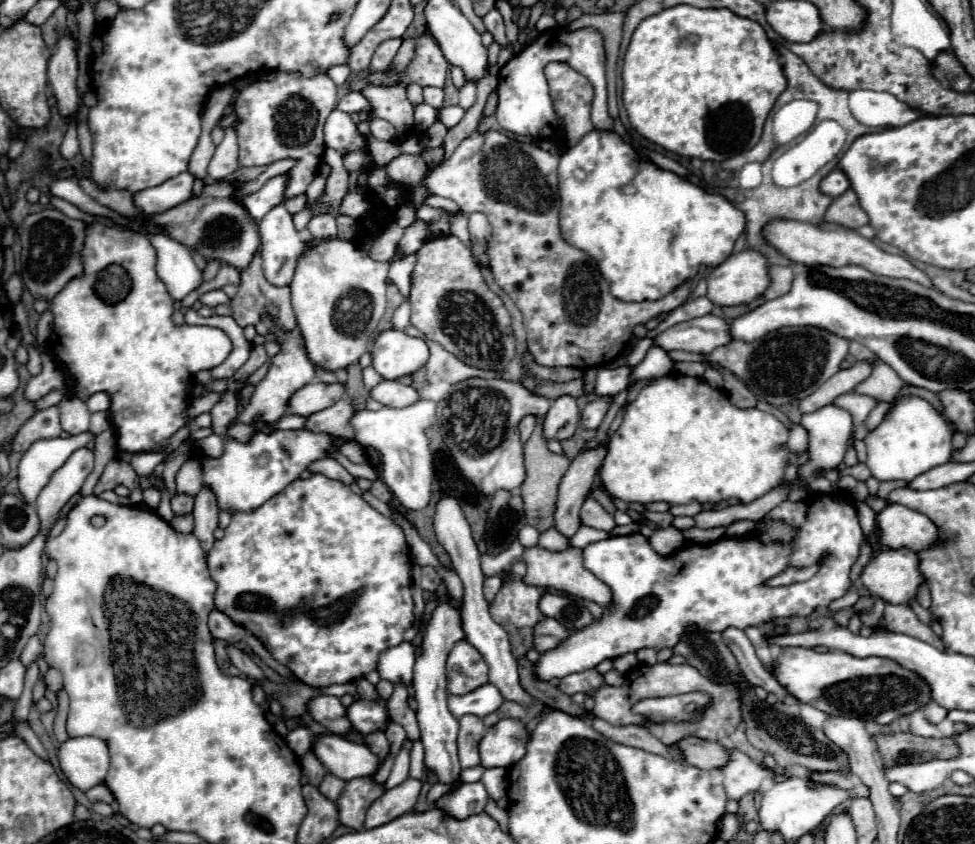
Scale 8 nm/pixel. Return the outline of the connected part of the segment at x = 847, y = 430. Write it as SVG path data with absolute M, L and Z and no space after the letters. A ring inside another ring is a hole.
M830 404L816 412L802 414L800 424L810 436L810 462L800 466L800 476L810 480L816 470L830 470L842 462L852 434L852 416Z

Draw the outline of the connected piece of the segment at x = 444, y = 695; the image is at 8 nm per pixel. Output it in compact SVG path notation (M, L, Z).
M442 596L436 600L436 608L430 614L430 620L426 624L426 632L420 644L422 654L416 656L414 666L414 698L418 702L416 716L418 726L422 734L424 744L424 764L428 770L432 770L440 784L452 784L454 788L462 786L460 780L460 762L456 752L456 736L458 736L458 720L448 708L448 688L446 688L446 658L456 642L464 638L462 632L462 618L460 612L450 604L448 596Z

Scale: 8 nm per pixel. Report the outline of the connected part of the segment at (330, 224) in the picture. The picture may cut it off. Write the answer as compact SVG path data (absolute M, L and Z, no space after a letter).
M324 214L324 216L314 216L310 222L308 222L308 230L312 236L316 238L336 238L338 232L336 232L336 222L334 222L334 216L332 214Z

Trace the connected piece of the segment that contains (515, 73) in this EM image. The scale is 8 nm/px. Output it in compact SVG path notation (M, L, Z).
M590 28L576 30L576 32L564 32L564 30L542 32L530 46L526 46L506 66L500 68L498 88L496 88L498 90L498 110L496 110L498 124L512 134L530 136L534 140L562 138L562 124L554 114L552 98L548 94L548 82L544 78L544 68L550 62L566 62L572 68L584 68L582 74L594 86L592 124L594 128L600 128L600 130L612 130L612 118L608 114L608 96L606 96L606 76L604 76L606 56L602 46L602 36Z

